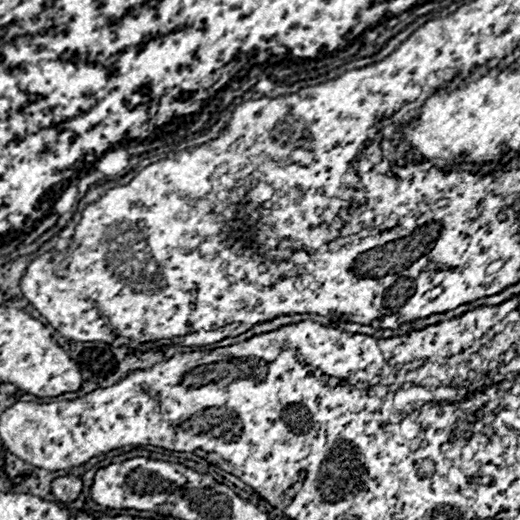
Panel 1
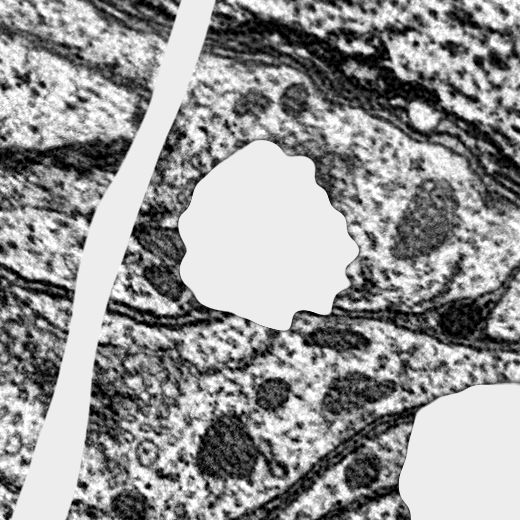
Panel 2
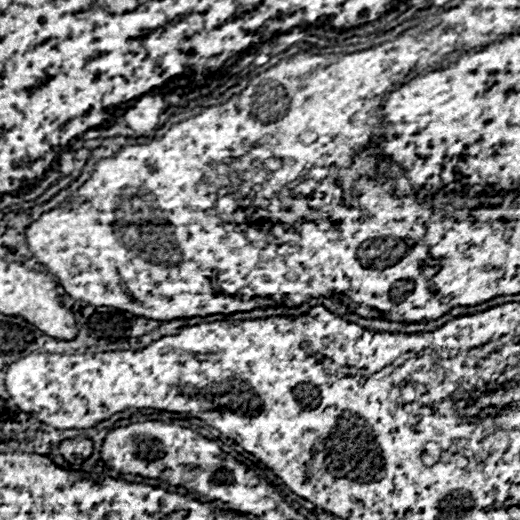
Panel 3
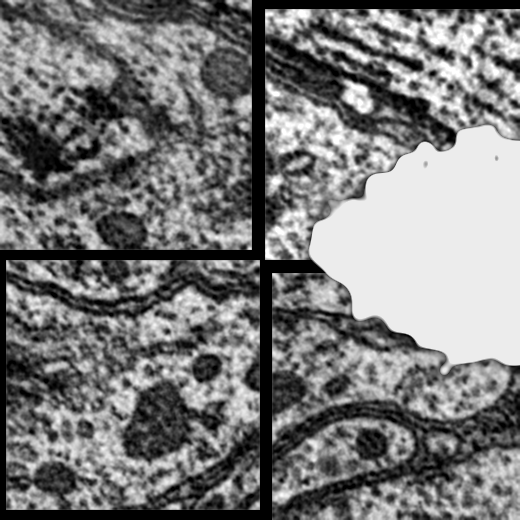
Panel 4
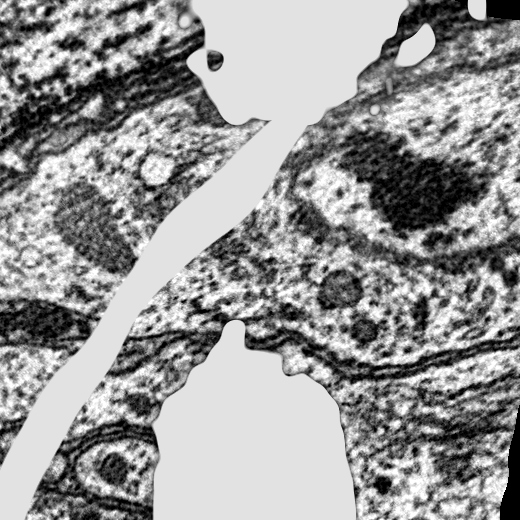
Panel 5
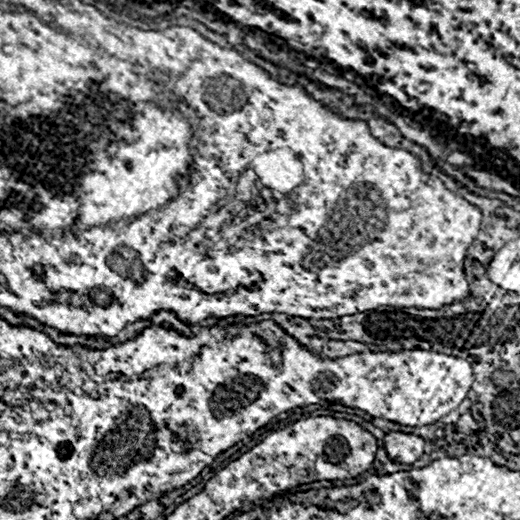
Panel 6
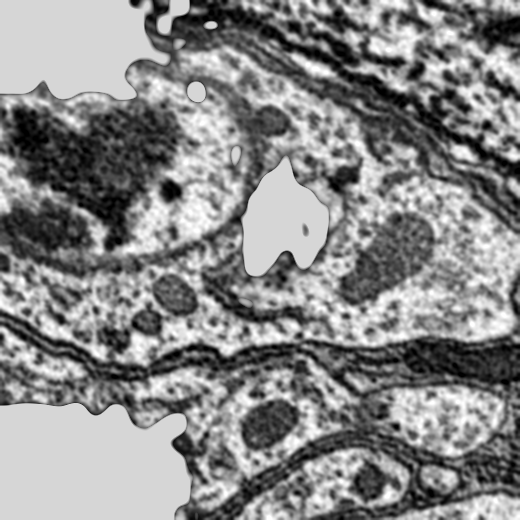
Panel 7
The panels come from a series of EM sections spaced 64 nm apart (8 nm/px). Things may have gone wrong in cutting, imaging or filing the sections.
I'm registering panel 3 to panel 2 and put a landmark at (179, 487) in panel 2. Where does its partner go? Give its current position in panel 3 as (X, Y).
(397, 487)

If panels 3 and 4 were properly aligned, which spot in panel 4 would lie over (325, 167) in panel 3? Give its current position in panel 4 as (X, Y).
(171, 140)

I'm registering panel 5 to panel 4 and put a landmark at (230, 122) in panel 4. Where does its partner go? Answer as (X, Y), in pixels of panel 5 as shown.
(213, 149)

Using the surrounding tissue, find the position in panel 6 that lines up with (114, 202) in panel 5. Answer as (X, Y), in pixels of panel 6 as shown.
(324, 201)

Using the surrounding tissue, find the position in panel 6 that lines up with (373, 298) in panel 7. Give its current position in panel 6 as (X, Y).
(331, 269)

